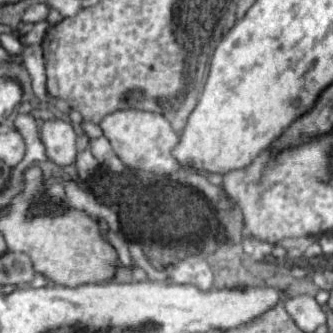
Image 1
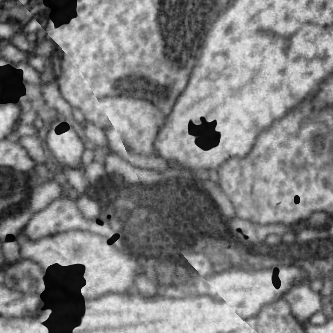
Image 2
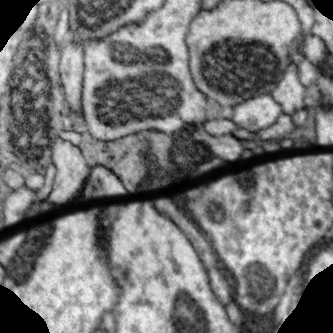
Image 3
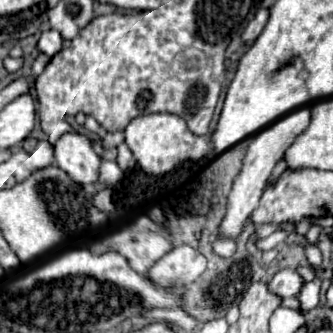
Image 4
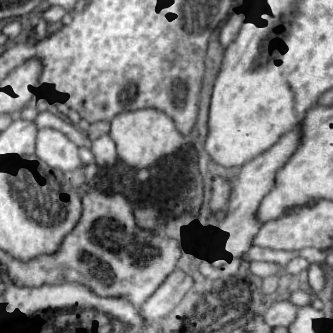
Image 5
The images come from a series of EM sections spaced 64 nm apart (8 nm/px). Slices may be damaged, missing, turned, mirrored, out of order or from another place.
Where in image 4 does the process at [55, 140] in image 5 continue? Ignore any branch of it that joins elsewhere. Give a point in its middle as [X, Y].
[75, 155]

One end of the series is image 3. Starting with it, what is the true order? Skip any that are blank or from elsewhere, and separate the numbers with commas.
3, 5, 4, 1, 2

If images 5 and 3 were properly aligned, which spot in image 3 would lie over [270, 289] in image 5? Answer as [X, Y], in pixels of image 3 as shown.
[11, 179]

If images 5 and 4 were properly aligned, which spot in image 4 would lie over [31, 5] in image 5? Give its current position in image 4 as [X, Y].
[32, 31]

